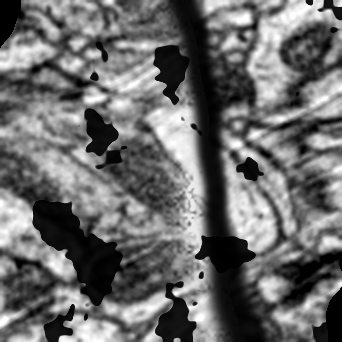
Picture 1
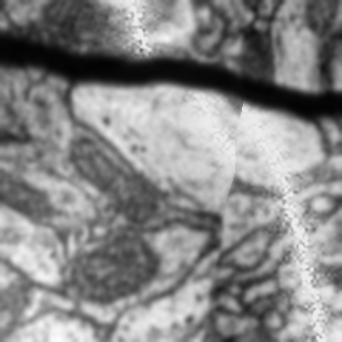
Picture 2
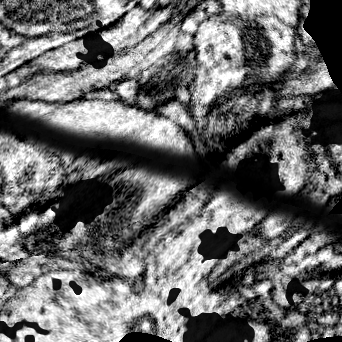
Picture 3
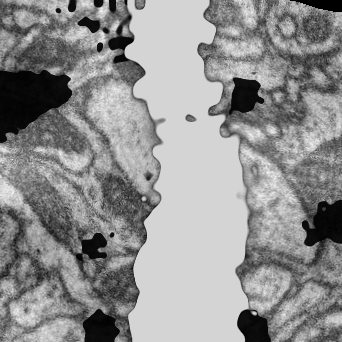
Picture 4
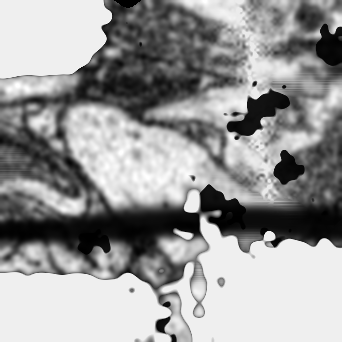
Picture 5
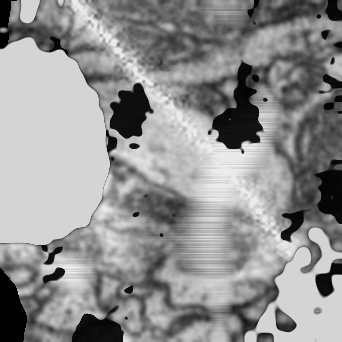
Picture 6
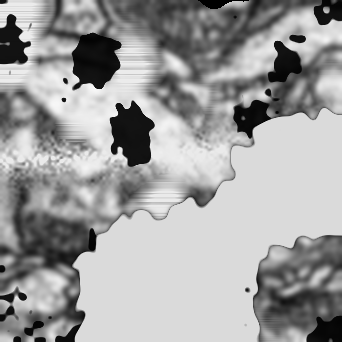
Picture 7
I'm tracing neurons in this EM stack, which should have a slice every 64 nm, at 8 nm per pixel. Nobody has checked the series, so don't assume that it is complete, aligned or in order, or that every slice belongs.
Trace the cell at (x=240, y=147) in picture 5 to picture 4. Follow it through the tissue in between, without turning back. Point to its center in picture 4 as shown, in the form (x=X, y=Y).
(x=250, y=132)

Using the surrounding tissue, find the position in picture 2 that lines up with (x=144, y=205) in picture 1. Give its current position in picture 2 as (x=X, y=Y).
(x=106, y=198)

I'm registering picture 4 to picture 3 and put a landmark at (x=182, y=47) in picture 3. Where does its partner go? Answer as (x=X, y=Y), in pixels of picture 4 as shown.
(x=282, y=96)

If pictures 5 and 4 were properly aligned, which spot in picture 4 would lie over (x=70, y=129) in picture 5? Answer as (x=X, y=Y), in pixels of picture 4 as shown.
(x=84, y=97)

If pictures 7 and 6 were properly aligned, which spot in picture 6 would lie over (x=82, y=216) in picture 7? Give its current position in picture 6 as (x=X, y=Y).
(x=94, y=227)

